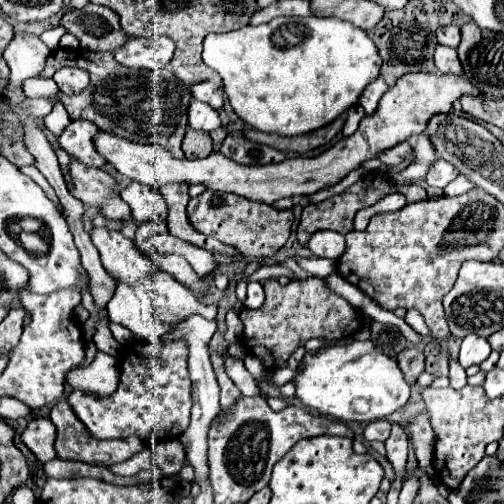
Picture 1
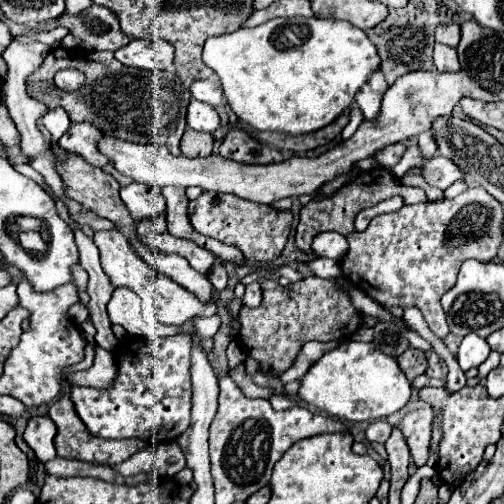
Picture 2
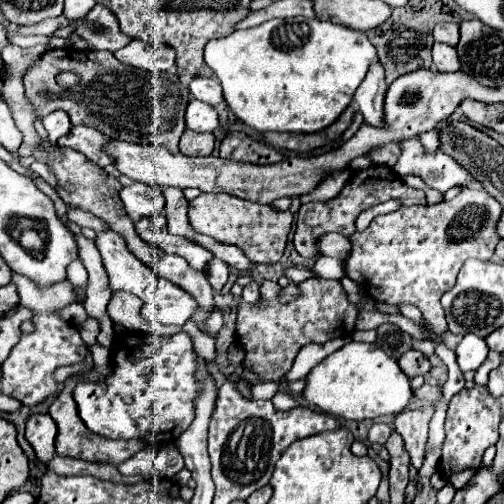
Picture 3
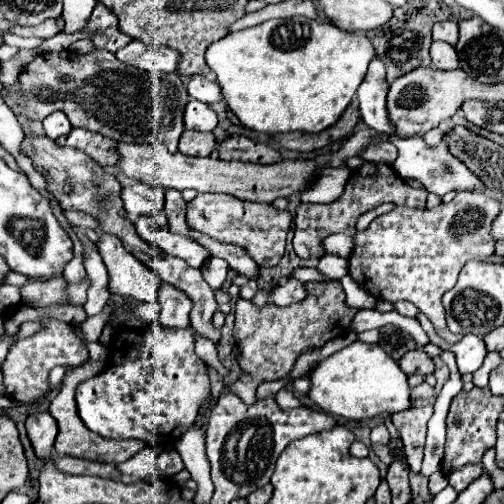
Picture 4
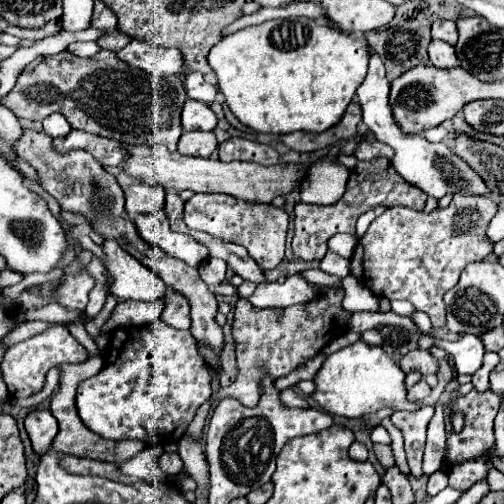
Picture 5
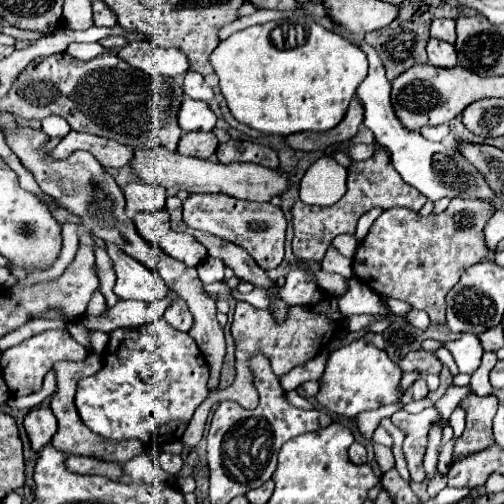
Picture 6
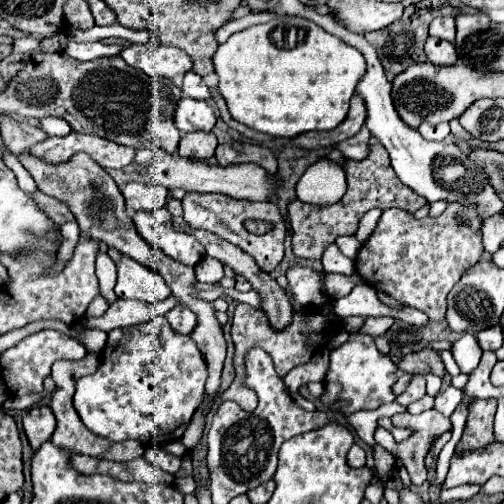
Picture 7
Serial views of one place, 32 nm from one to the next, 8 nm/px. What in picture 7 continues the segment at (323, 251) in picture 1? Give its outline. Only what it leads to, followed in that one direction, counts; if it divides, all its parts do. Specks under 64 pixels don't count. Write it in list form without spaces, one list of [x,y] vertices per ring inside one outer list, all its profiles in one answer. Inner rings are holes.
[[[340,236],[340,238],[336,238],[336,242],[334,242],[338,248],[340,248],[340,252],[344,254],[344,256],[348,256],[348,258],[356,258],[356,252],[358,252],[358,248],[360,248],[360,242],[354,238],[354,236]]]

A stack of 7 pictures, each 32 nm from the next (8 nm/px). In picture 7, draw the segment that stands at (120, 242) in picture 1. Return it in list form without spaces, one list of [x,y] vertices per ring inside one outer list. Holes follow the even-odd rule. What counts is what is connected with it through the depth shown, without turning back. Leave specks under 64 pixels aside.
[[[108,248],[108,256],[114,260],[118,268],[118,282],[114,288],[118,298],[156,302],[170,296],[170,288],[166,286],[160,274],[148,270],[130,256],[124,256],[116,248]]]

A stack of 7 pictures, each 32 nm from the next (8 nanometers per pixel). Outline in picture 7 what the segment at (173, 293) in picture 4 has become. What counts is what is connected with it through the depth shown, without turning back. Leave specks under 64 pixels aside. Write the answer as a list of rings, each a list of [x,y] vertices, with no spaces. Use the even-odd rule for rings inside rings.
[[[186,304],[174,306],[174,308],[166,314],[166,320],[170,322],[170,326],[172,326],[176,332],[182,332],[182,334],[190,334],[192,328],[196,326],[196,316],[188,310]]]

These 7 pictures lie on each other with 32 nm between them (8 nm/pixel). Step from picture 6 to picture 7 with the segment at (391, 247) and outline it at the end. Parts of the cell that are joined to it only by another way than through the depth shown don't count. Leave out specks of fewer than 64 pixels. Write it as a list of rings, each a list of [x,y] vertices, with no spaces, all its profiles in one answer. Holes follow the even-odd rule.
[[[450,202],[448,208],[436,218],[426,216],[420,220],[412,212],[406,212],[400,208],[384,210],[374,232],[358,250],[358,256],[354,260],[356,274],[372,288],[386,292],[388,296],[396,298],[398,302],[402,302],[410,308],[418,308],[418,310],[426,312],[428,318],[434,322],[442,322],[444,314],[446,314],[448,292],[460,280],[460,276],[470,266],[474,266],[480,260],[480,256],[484,254],[482,232],[480,232],[482,222],[484,222],[484,218],[480,216],[476,204],[460,204],[460,202]]]

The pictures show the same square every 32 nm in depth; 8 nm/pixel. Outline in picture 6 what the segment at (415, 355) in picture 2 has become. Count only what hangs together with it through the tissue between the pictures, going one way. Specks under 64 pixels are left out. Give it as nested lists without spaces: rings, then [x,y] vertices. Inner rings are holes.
[[[416,350],[416,352],[408,352],[402,360],[400,360],[400,368],[402,372],[420,372],[420,374],[440,374],[440,360],[426,350]]]

